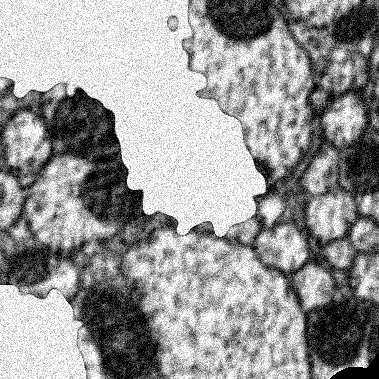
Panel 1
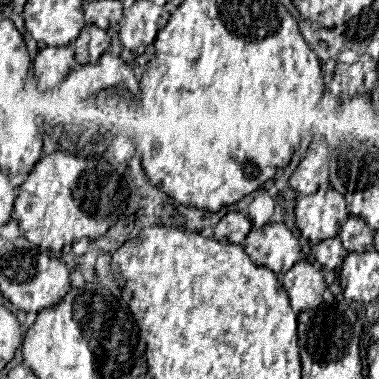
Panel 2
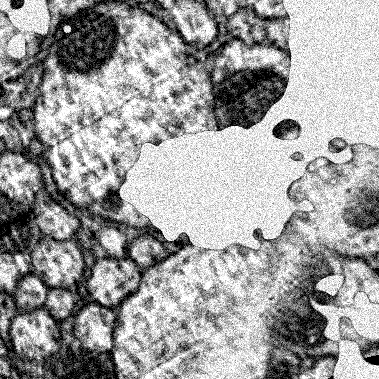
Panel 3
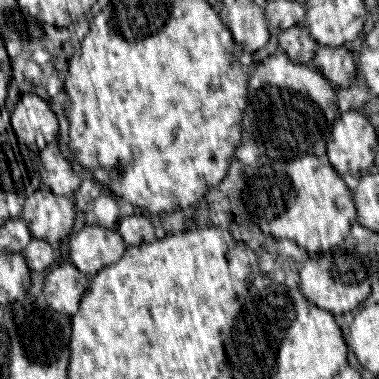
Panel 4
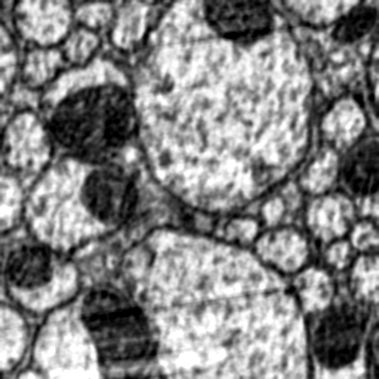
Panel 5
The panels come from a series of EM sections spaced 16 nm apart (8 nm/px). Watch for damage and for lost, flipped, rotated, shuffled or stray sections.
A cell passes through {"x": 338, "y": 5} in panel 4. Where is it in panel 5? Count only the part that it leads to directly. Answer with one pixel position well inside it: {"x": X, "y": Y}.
{"x": 43, "y": 14}

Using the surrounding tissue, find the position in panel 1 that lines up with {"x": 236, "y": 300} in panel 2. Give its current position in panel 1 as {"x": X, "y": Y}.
{"x": 246, "y": 301}

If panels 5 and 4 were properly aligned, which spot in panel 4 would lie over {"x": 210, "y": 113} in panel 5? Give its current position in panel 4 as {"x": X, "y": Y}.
{"x": 168, "y": 113}

